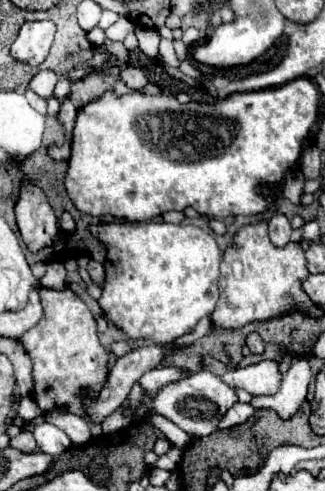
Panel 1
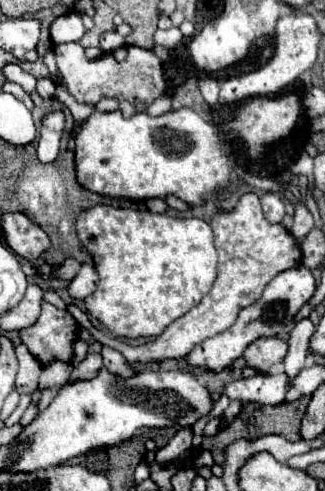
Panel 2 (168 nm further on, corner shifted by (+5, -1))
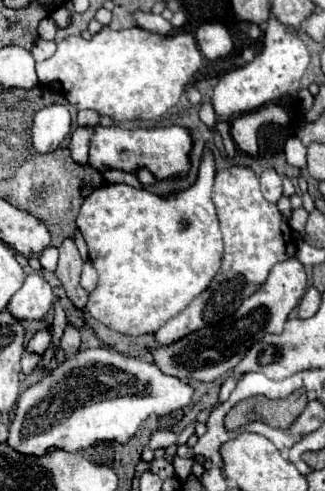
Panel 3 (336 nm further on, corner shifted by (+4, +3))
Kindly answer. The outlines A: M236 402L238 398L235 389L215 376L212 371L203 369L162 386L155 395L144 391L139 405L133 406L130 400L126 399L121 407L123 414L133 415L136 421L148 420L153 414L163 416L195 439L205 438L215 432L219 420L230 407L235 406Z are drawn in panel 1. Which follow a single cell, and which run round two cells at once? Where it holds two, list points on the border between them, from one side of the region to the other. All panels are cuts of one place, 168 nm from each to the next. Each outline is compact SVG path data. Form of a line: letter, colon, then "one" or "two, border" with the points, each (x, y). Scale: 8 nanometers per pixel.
A: one

